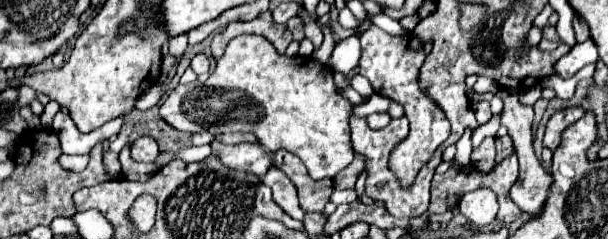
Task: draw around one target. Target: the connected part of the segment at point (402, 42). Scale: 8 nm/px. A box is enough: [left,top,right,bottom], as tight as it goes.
[359,25,451,187]

